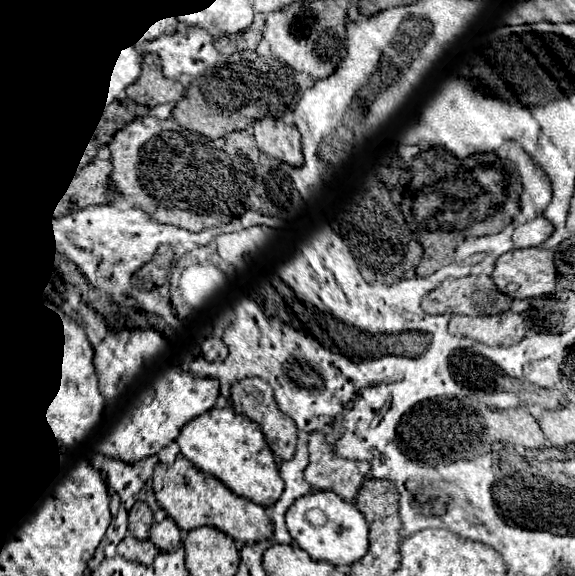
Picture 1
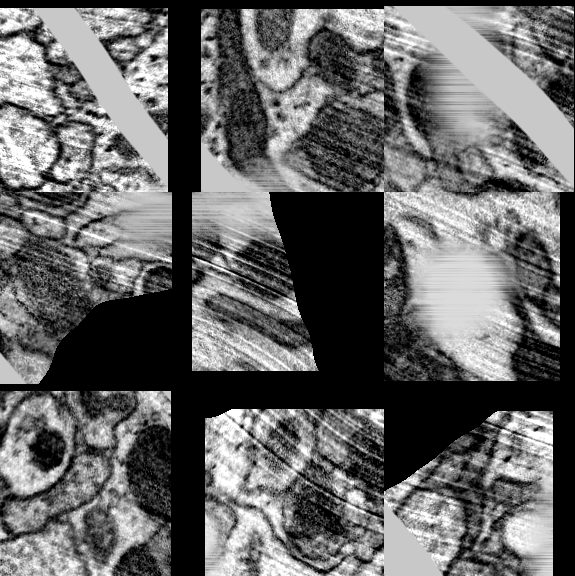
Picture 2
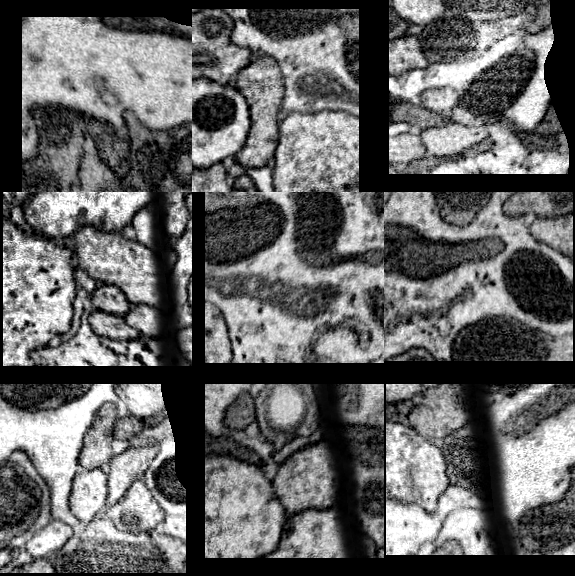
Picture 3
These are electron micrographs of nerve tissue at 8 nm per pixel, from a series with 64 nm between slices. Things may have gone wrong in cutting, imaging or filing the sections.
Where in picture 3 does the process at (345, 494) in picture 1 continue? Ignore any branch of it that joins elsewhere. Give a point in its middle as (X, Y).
(196, 45)

